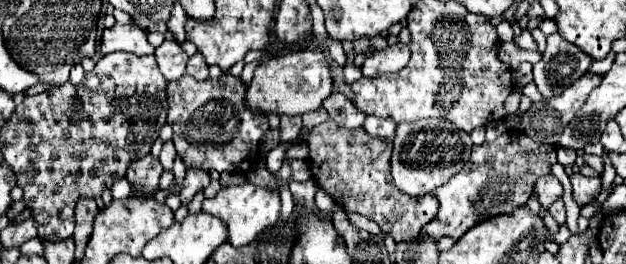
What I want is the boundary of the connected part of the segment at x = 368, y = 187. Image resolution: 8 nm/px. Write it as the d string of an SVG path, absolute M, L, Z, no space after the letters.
M328 120L310 132L308 144L310 172L314 182L318 182L318 186L324 188L330 198L346 212L358 212L374 220L382 232L392 236L396 242L412 242L426 226L426 222L436 216L438 202L432 194L424 194L420 200L412 200L408 194L394 188L390 176L390 142L370 138L364 128L346 130Z

